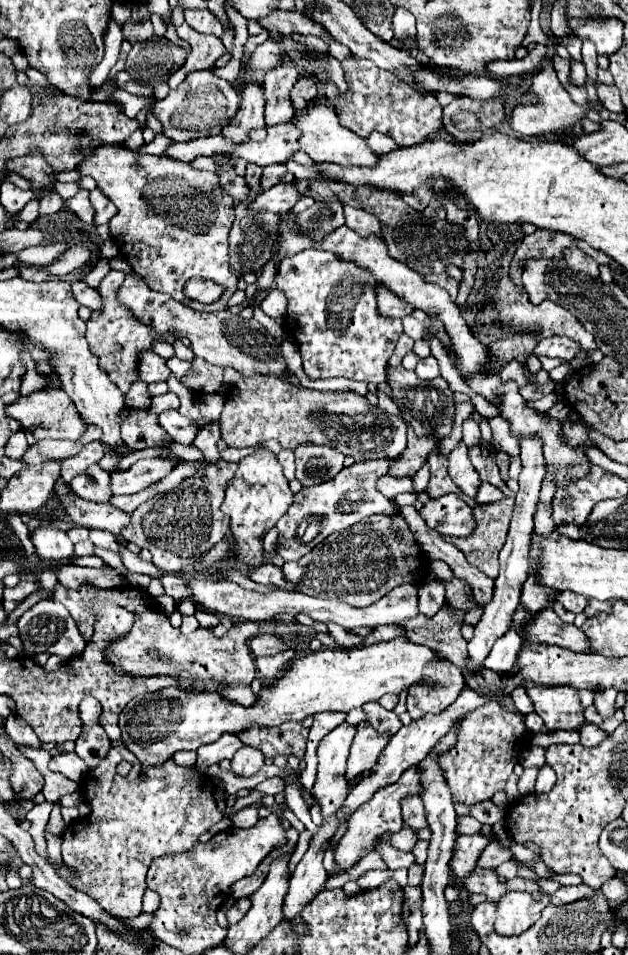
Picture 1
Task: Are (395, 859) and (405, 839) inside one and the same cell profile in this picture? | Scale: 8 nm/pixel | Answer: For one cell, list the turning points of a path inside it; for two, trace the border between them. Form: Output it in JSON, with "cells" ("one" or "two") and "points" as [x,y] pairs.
{"cells":"two","points":[[377,844],[386,840],[396,849],[412,852]]}

